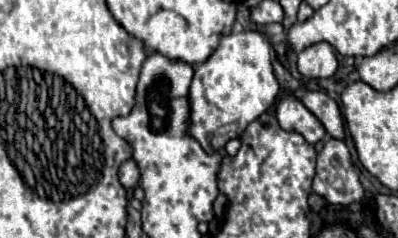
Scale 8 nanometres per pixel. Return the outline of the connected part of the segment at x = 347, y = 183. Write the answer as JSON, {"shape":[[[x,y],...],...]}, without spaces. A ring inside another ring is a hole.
{"shape":[[[326,140],[322,152],[318,154],[312,190],[330,204],[350,206],[354,202],[362,202],[364,188],[354,172],[350,152],[342,140]]]}

